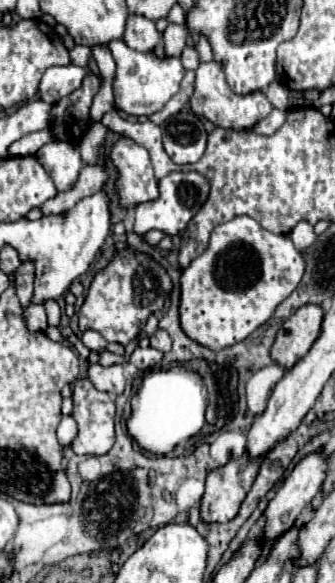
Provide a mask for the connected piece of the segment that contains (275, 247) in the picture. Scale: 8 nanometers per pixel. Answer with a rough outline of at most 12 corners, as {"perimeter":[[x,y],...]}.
{"perimeter":[[239,215],[181,273],[181,329],[211,351],[271,319],[305,259]]}

